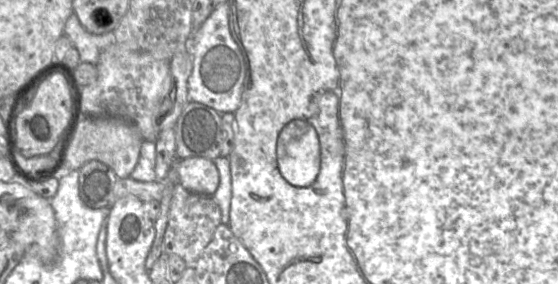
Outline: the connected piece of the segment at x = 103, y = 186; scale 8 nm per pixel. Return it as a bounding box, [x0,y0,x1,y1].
[78,160,119,209]

